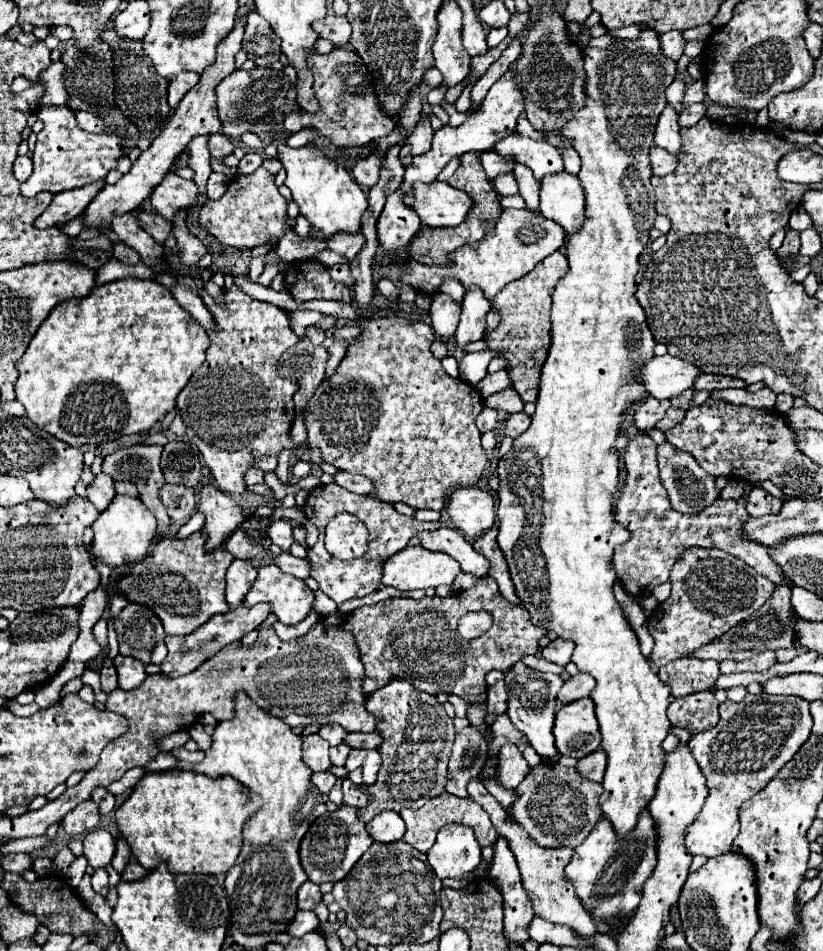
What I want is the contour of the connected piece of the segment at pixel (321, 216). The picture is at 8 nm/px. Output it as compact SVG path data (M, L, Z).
M281 142L277 146L277 152L277 158L287 172L285 186L291 190L301 214L313 224L313 230L319 236L331 236L333 232L359 232L359 222L367 206L367 196L345 170L345 166L327 158L323 150L315 146L289 148L287 142Z

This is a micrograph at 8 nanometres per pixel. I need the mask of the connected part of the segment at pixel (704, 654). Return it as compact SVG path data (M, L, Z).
M787 584L775 586L773 596L753 616L745 618L743 622L739 622L729 632L725 632L723 636L715 638L713 642L701 646L693 654L689 654L689 658L715 660L715 662L745 660L745 658L751 658L751 656L755 656L759 652L765 652L765 650L777 650L779 646L793 646L793 644L797 644L797 638L795 638L793 626L791 626L791 612L789 612L789 606L785 604L785 592L791 592L791 586L787 586Z

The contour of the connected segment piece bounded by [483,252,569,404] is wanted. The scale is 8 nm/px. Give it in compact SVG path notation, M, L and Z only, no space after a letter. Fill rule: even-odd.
M555 252L545 258L545 262L539 262L535 270L529 272L525 278L511 282L493 298L493 308L501 314L501 322L495 330L487 330L483 340L487 342L489 350L505 360L505 370L511 378L511 386L525 404L535 402L537 398L539 374L551 346L551 296L553 288L567 270L569 268L565 254Z

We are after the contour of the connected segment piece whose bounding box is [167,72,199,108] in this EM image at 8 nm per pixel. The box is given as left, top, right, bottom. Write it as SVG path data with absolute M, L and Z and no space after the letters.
M181 72L181 74L175 74L173 78L169 78L169 88L167 88L169 106L177 108L181 98L197 84L197 80L199 80L199 74L195 74L195 72Z

